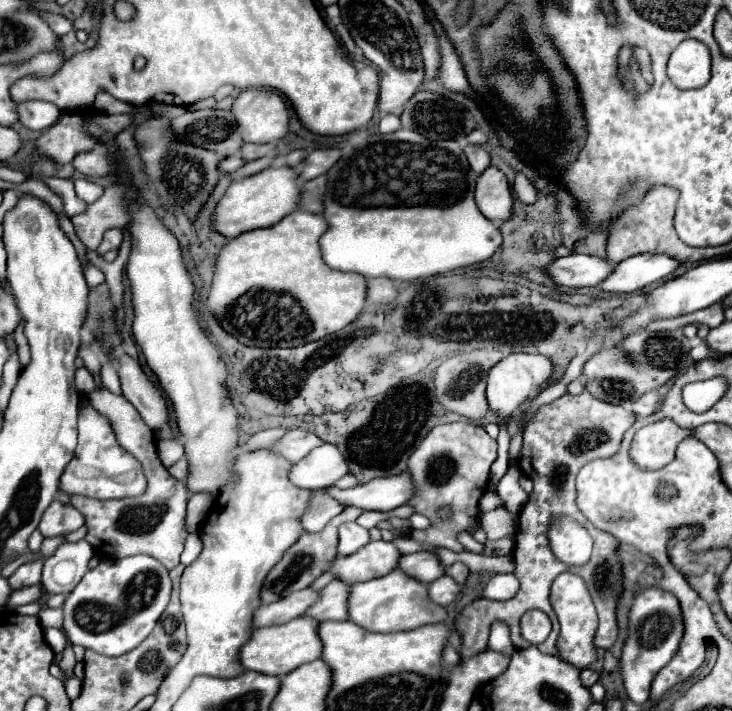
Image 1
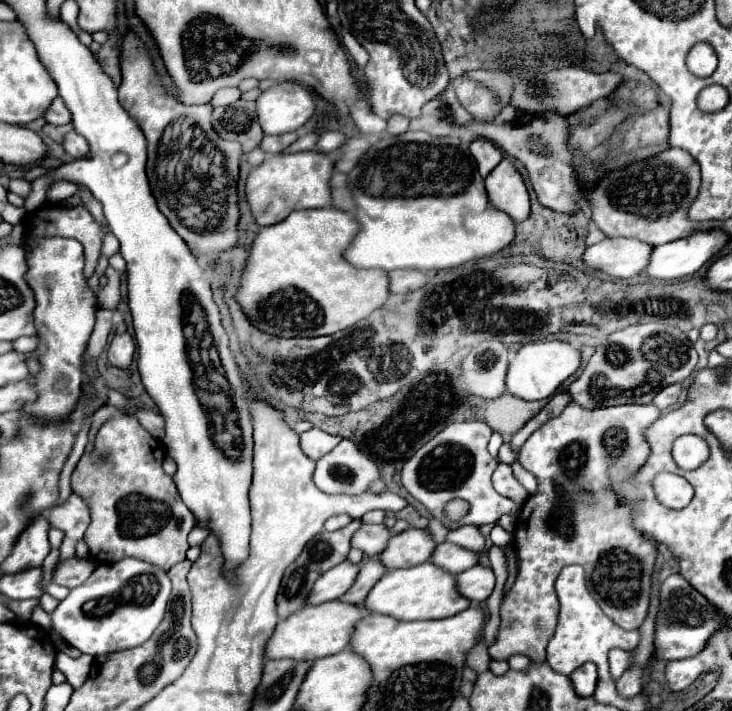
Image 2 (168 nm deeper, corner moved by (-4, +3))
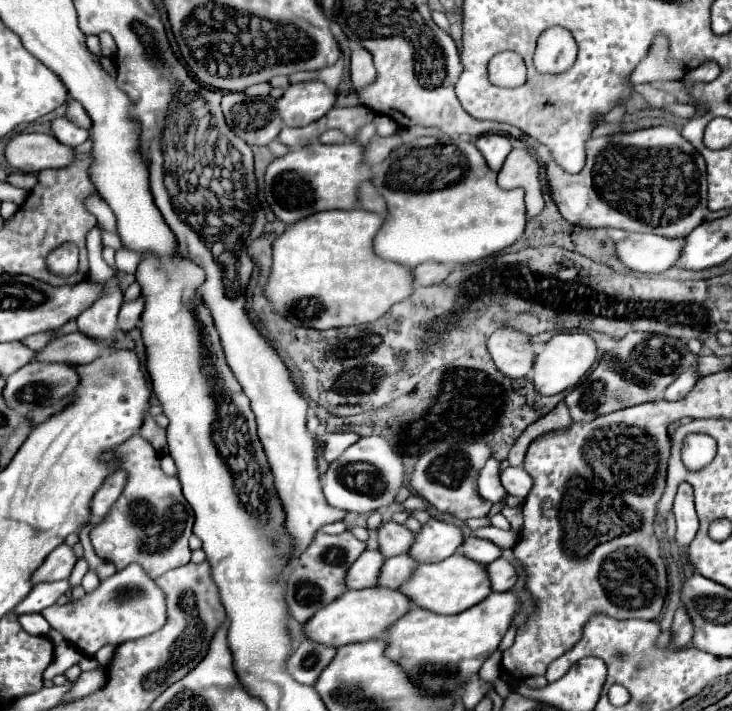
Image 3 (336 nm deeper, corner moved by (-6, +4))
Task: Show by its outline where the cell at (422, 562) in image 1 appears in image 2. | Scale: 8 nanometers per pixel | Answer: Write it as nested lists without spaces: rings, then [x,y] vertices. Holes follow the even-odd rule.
[[[440,543],[440,545],[436,545],[436,549],[430,557],[430,563],[444,569],[446,573],[458,575],[458,573],[474,567],[478,563],[478,555],[474,551],[466,551],[452,543]]]

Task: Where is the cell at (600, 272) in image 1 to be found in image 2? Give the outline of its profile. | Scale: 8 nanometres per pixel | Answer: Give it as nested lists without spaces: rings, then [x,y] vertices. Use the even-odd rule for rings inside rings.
[[[604,239],[588,247],[582,255],[582,261],[598,271],[608,273],[616,279],[630,279],[642,273],[648,263],[652,247],[638,239]]]

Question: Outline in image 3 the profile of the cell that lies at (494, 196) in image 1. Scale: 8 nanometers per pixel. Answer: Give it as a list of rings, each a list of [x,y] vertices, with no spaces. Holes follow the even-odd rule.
[[[514,148],[502,170],[498,172],[500,188],[524,188],[526,190],[526,212],[528,218],[534,218],[544,208],[542,184],[540,184],[540,164],[526,148]]]

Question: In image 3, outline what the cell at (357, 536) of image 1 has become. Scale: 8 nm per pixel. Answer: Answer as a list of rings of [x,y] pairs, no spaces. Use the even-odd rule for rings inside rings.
[[[386,522],[378,528],[378,542],[380,542],[380,552],[386,558],[390,558],[390,556],[406,554],[414,544],[414,534],[402,524]]]

